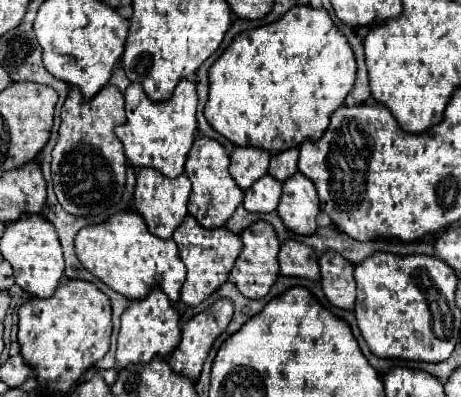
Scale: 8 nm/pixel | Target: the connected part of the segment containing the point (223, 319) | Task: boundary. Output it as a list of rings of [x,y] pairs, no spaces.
[[[219,300],[205,312],[187,320],[181,326],[181,342],[169,356],[171,370],[189,380],[197,380],[213,342],[225,332],[231,316],[233,304],[229,300]]]

